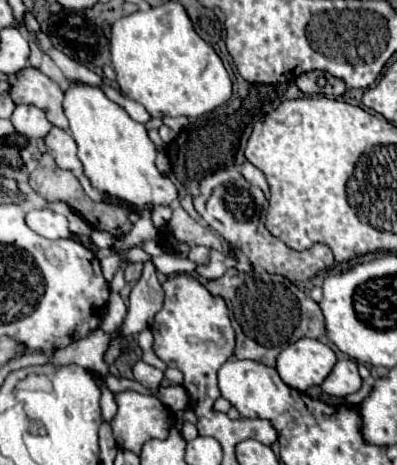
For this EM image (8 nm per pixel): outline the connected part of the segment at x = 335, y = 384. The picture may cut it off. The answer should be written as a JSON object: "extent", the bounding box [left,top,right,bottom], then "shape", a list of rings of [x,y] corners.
{"extent":[321,359,361,397],"shape":[[[341,359],[335,363],[333,371],[321,383],[321,389],[333,397],[347,397],[361,389],[361,375],[351,359]]]}

